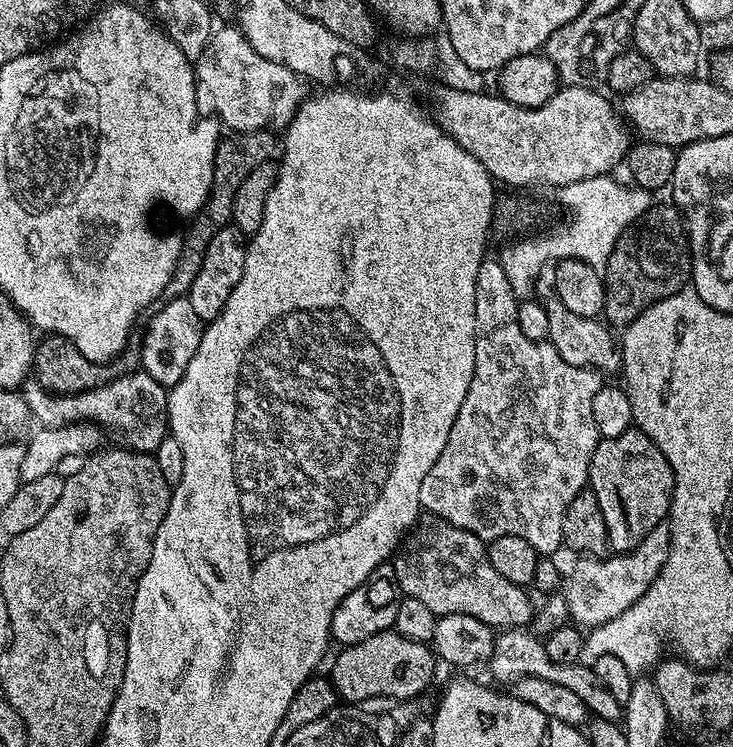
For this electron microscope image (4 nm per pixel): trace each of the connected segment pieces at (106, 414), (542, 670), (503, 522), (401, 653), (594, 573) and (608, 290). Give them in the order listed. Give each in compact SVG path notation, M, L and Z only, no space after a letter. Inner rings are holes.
M143 370L128 372L125 376L117 375L108 384L98 386L94 390L79 392L73 396L59 396L56 392L47 392L35 378L29 378L22 385L22 395L26 406L32 412L32 419L39 427L57 428L67 424L83 424L85 422L95 424L101 429L121 428L124 432L140 432L144 428L144 440L134 444L135 451L155 453L156 447L164 441L166 435L166 424L147 408L136 403L140 400L143 392L161 391L158 382L152 380L150 374Z
M501 631L493 639L492 655L486 661L486 668L492 671L496 679L505 680L505 682L511 682L523 676L546 678L550 682L558 682L560 685L574 690L574 694L578 694L578 698L582 698L582 702L595 719L613 722L621 719L622 706L618 702L618 698L614 698L614 694L610 694L610 690L606 690L606 686L602 686L602 682L598 682L598 674L594 674L592 667L579 662L574 664L550 662L550 658L544 649L543 639L531 631Z
M485 258L478 266L478 282L474 282L474 322L476 323L476 341L474 342L474 378L470 378L470 390L466 390L466 398L462 398L462 410L458 410L458 418L454 418L454 426L450 426L450 438L446 438L446 446L442 446L442 454L438 454L438 462L430 466L430 474L422 478L420 506L425 513L432 513L462 530L472 531L478 539L485 542L503 536L526 538L530 546L534 546L537 554L556 554L564 543L562 534L562 518L566 514L566 506L574 502L578 493L585 491L590 470L590 458L594 454L601 436L594 426L594 418L590 414L594 394L598 394L602 383L601 373L595 368L572 366L554 350L554 346L543 340L531 340L522 334L518 327L518 318L514 311L518 297L510 286L510 278L506 278L506 270L502 270L499 259Z
M389 630L341 647L330 679L337 697L344 702L368 702L364 700L376 700L379 696L408 700L431 682L436 664L437 657L428 644L414 642L409 636Z
M661 526L650 530L646 538L637 548L623 554L608 554L603 558L580 558L572 568L572 573L567 573L562 584L564 604L568 608L568 615L573 625L584 630L599 628L601 624L610 622L610 618L618 618L654 582L668 557L670 532L667 527Z
M649 207L642 219L627 225L616 240L614 250L604 263L604 311L603 319L609 325L627 326L644 308L654 302L679 292L689 283L692 274L692 258L688 251L688 233L684 231L683 219L677 218L675 207ZM672 219L672 232L660 224Z

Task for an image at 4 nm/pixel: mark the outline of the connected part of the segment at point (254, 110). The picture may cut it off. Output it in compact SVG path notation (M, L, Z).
M217 27L215 34L213 48L199 57L194 68L199 87L208 91L215 119L233 133L287 129L306 99L305 81L294 70L256 53L238 27Z

